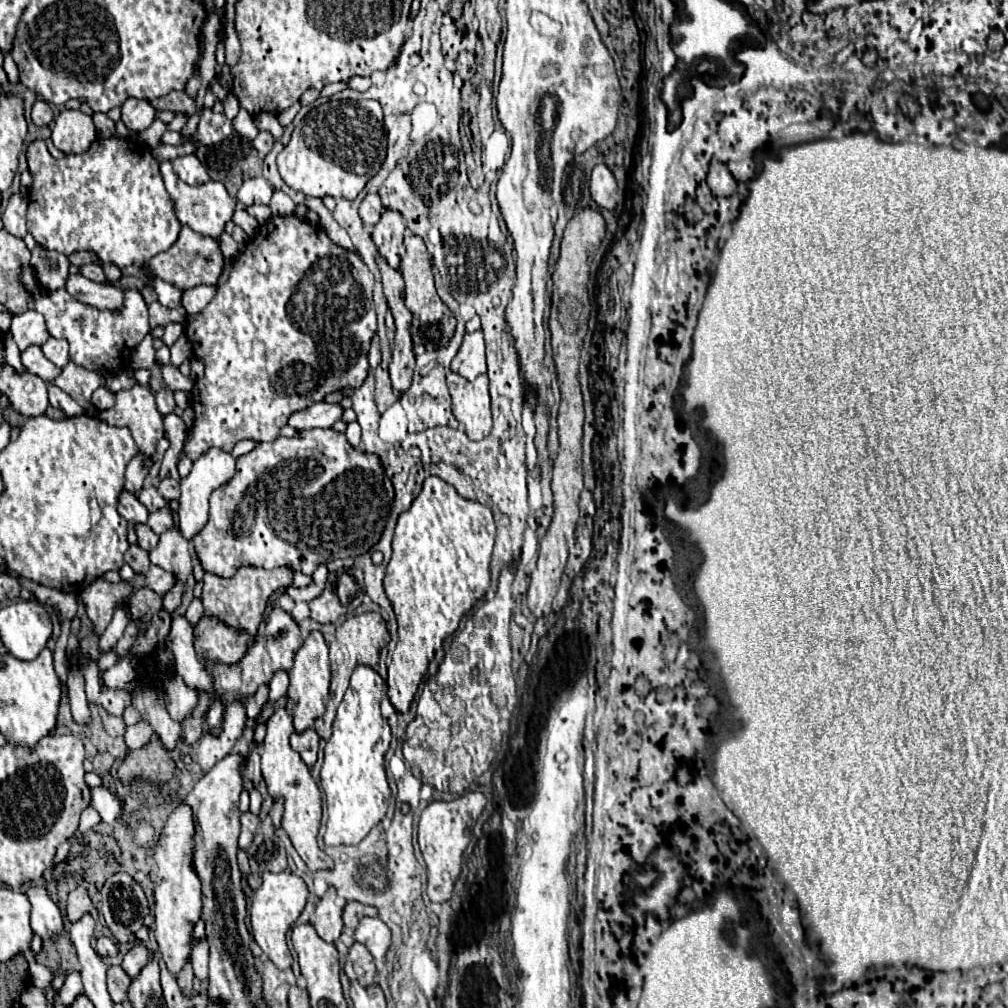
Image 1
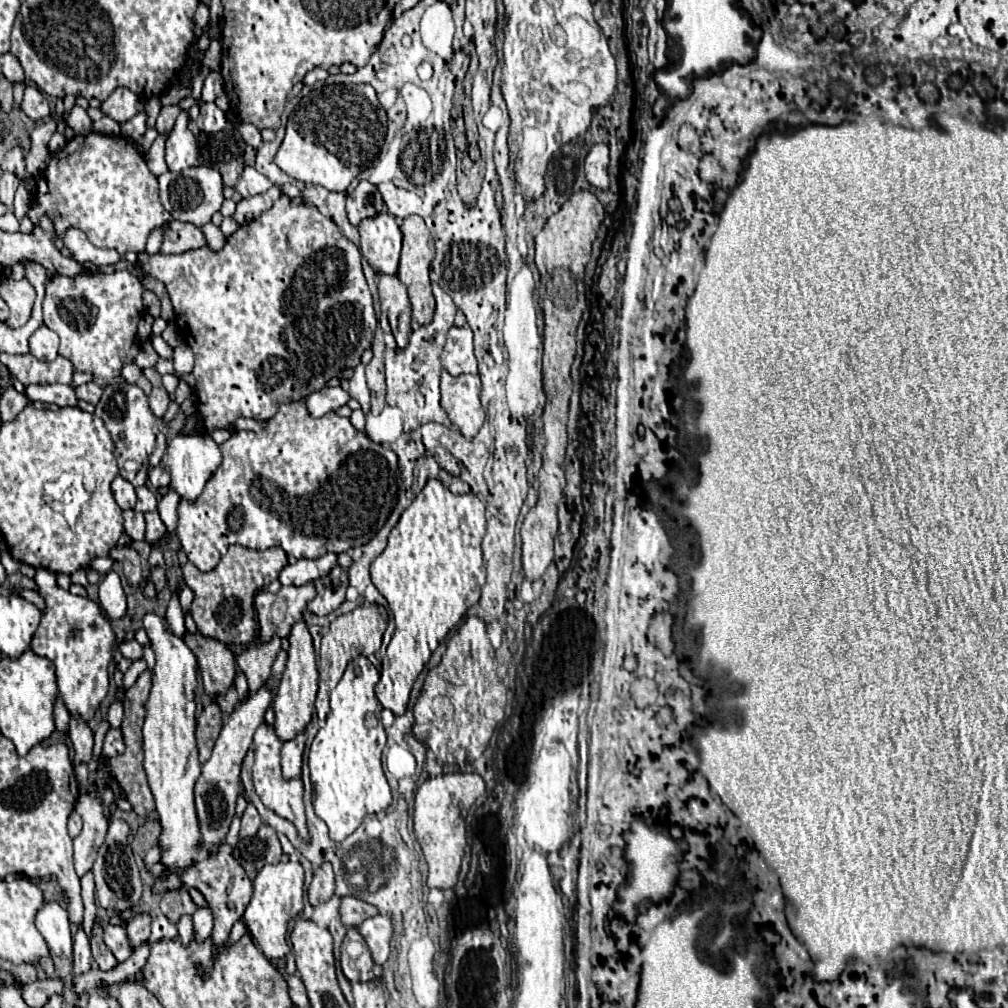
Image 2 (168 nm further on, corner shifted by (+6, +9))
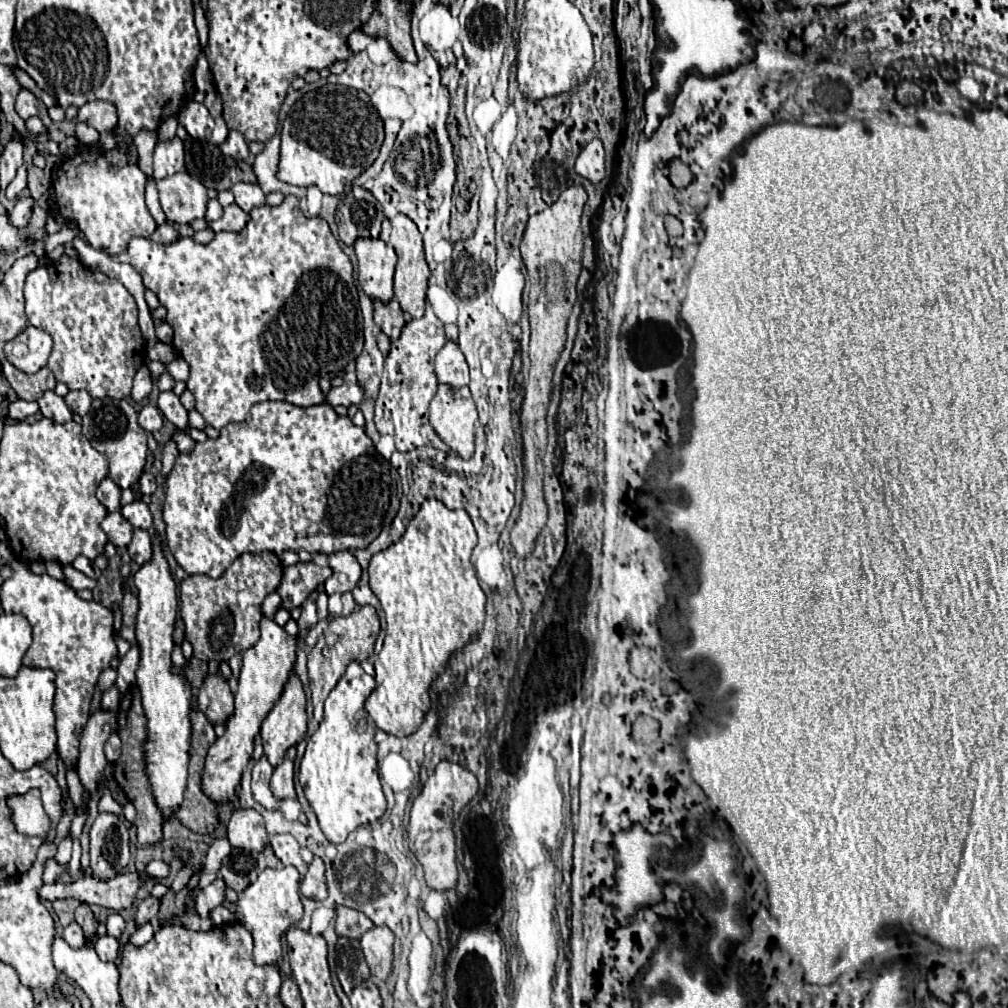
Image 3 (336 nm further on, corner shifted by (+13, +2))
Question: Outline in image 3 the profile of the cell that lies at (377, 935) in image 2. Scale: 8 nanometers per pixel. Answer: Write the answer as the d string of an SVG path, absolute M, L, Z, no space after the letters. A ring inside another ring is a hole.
M375 927L369 929L363 937L361 937L361 947L367 959L367 965L371 969L371 975L383 983L389 973L391 973L391 965L393 965L393 939L395 935L391 933L389 927Z

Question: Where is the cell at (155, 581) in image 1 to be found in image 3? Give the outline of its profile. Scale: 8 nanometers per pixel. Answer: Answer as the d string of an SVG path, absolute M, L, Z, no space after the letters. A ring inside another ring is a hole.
M243 553L219 577L189 575L181 581L181 619L185 623L185 637L193 645L193 655L203 661L229 661L259 641L261 603L273 593L283 577L283 565L275 553Z

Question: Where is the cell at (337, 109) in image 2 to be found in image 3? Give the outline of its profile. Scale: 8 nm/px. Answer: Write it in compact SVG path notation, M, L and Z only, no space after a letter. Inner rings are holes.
M327 83L315 91L307 91L289 111L281 131L281 163L277 177L289 185L309 187L317 185L323 193L339 195L347 183L359 177L379 155L383 143L383 121L377 109L371 105L369 95L359 89Z

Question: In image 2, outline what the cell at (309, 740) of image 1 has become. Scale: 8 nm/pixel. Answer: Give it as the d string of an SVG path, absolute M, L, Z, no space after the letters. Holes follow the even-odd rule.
M300 732L294 740L284 742L282 746L282 776L296 778L302 772L302 754L304 754L306 734Z

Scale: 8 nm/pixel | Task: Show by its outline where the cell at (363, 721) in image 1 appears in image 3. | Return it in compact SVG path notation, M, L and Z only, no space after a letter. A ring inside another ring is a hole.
M353 661L325 699L325 719L307 739L307 751L299 767L305 797L319 819L321 831L333 845L343 843L359 825L373 823L385 813L387 801L379 783L378 745L373 739L377 727L363 707L373 689L375 679Z

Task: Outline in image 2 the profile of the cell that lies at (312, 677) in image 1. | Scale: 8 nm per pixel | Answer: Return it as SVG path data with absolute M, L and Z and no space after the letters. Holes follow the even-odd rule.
M304 622L294 624L290 636L290 648L288 648L288 660L286 660L286 670L282 674L276 700L274 700L274 728L276 734L282 742L292 740L298 732L306 728L314 714L314 700L318 694L318 660L316 660L316 650L312 644L312 636L308 632L308 626Z

